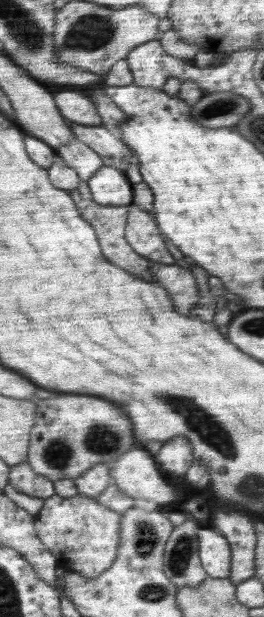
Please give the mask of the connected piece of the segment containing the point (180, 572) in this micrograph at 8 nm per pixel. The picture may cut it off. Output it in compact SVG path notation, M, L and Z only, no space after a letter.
M185 513L186 519L182 524L176 525L170 533L165 544L165 553L163 554L163 572L167 580L177 586L177 590L182 587L196 588L202 581L209 578L203 570L198 552L198 531L202 525L194 519L190 513Z

